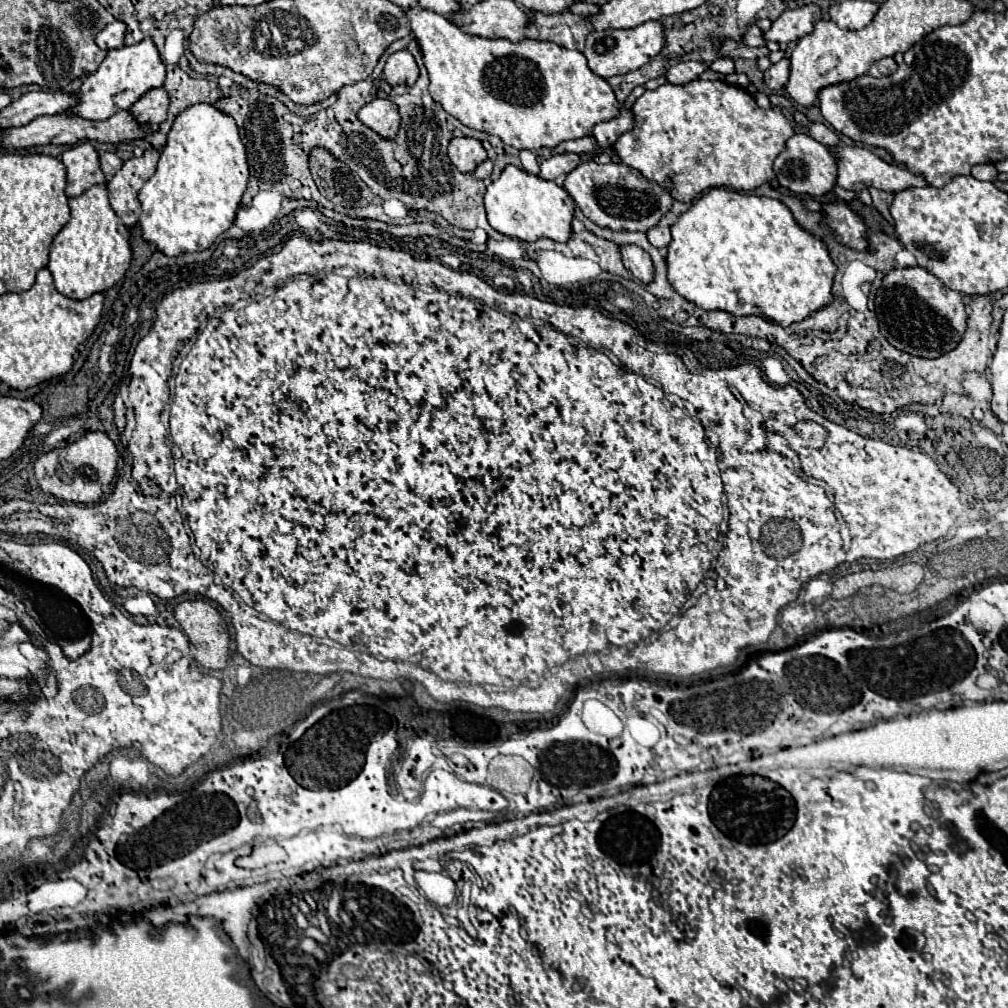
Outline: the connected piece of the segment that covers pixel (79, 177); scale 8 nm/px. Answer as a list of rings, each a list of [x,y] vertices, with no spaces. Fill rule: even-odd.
[[[90,142],[76,144],[60,154],[60,162],[66,166],[68,172],[68,186],[66,196],[80,196],[94,184],[104,184],[106,178],[100,170],[98,152]]]

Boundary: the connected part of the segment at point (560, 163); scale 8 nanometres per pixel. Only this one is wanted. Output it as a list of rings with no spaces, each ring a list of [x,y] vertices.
[[[556,154],[556,156],[550,156],[548,160],[540,162],[538,176],[544,180],[556,180],[558,176],[572,172],[578,164],[580,164],[578,154]]]

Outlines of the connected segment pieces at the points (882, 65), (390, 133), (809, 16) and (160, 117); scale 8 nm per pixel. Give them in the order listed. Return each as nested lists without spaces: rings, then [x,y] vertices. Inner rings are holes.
[[[884,58],[884,60],[876,62],[876,64],[872,64],[868,74],[870,76],[886,76],[886,74],[892,74],[894,68],[896,68],[896,62],[892,58]]]
[[[374,98],[366,106],[362,106],[358,120],[382,138],[396,138],[400,128],[398,106],[388,98]]]
[[[816,4],[800,6],[796,10],[784,10],[778,20],[772,22],[772,28],[764,34],[766,40],[774,40],[778,44],[798,42],[802,36],[814,30],[814,24],[820,20],[822,10]]]
[[[156,88],[156,90],[148,90],[146,94],[142,94],[132,106],[130,106],[130,114],[140,122],[140,124],[160,124],[166,120],[166,112],[168,112],[168,92],[164,88]]]

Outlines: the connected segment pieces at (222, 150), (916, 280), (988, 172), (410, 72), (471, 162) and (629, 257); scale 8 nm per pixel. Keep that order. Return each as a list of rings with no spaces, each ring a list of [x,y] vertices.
[[[194,104],[174,118],[156,172],[138,194],[142,238],[166,256],[210,248],[232,226],[246,186],[246,150],[236,122],[210,104]]]
[[[920,266],[896,268],[884,276],[876,292],[876,316],[880,334],[892,346],[918,358],[938,358],[954,350],[966,332],[968,318],[962,296]]]
[[[978,164],[978,166],[972,168],[972,176],[976,180],[988,180],[988,182],[992,182],[992,180],[996,180],[998,172],[996,172],[994,164]]]
[[[400,50],[388,56],[384,66],[384,78],[390,86],[412,86],[418,78],[418,66],[408,50]]]
[[[452,138],[448,146],[448,158],[460,172],[474,172],[474,168],[486,160],[486,150],[476,138]]]
[[[622,246],[622,262],[634,274],[636,280],[650,284],[654,278],[654,264],[652,258],[638,246]]]

